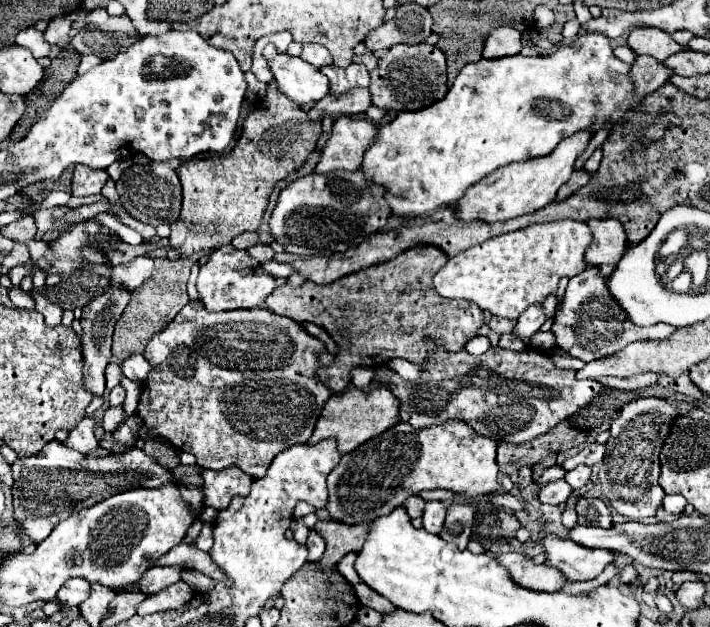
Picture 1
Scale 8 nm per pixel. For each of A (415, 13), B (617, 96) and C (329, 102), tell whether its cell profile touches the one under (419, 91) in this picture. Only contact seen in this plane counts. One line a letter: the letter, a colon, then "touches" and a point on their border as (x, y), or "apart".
A: touches (407, 43)
B: touches (427, 106)
C: touches (370, 95)

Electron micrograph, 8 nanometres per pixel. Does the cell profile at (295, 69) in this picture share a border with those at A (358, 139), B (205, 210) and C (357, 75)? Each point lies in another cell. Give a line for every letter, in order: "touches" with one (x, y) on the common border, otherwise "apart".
A: apart
B: touches (286, 95)
C: touches (326, 78)

